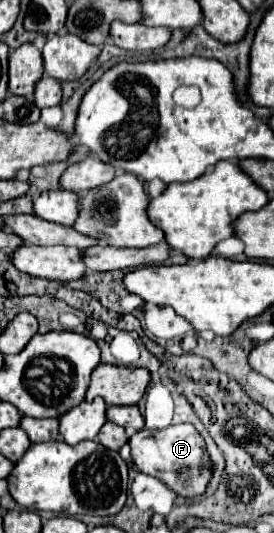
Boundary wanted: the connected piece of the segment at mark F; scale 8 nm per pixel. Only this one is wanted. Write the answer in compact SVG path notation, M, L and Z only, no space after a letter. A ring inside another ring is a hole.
M190 423L182 425L170 425L166 429L142 429L134 433L128 439L132 447L132 461L138 467L138 471L152 475L168 485L170 491L174 491L180 497L196 497L206 491L206 485L210 481L210 461L206 455L206 443L200 437L200 433Z

